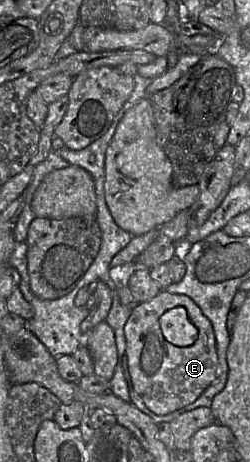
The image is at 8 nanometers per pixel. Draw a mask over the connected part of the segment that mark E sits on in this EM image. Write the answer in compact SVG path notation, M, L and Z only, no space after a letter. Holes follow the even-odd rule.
M161 290L151 300L136 305L124 326L124 333L133 388L145 406L156 415L167 415L193 403L217 377L218 356L212 324L186 295ZM174 307L184 307L198 330L197 340L191 346L174 346L162 334L159 319Z

